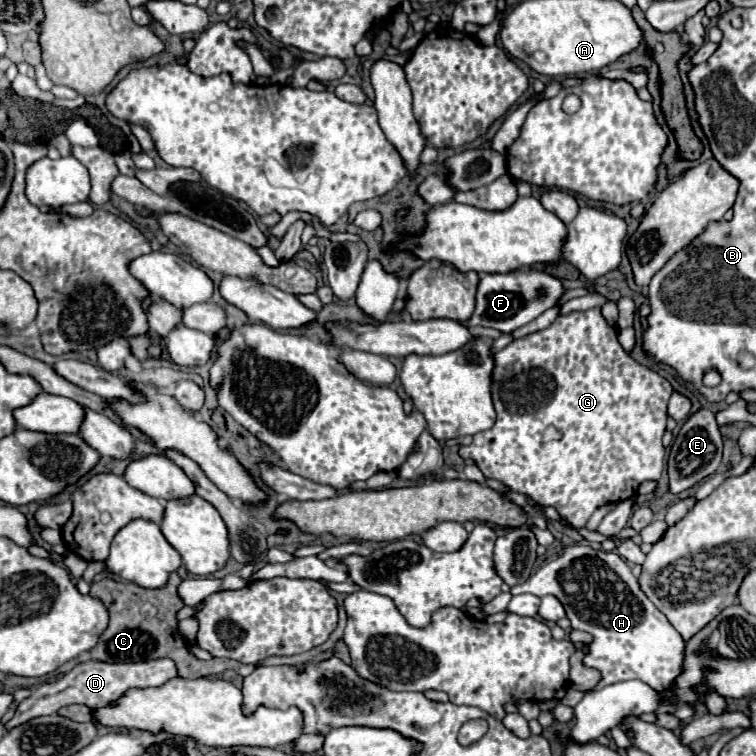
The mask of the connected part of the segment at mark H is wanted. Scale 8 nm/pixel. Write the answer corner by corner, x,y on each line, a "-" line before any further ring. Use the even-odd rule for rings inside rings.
585,544
569,546
553,562
547,562
533,576
529,576
527,582
511,588
513,596
523,594
523,592
529,592
535,596
547,596
547,594
555,596
563,604
567,618
571,620
571,628
585,630
593,636
587,648
587,654
583,658
583,664
601,672
601,680
595,686
595,690
615,684
615,682
625,682
625,680
641,680
659,694
673,690
675,678
679,676
679,672
683,672
683,644
685,642
681,634
663,616
663,612
659,612
659,608
655,608
651,600
647,600
647,594
639,588
637,578
633,576
631,568
619,554
595,550

